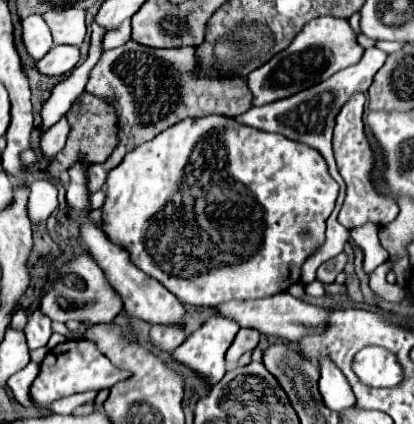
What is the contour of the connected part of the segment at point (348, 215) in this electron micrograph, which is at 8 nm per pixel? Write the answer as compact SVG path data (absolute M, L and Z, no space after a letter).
M363 93L351 95L349 101L343 105L343 109L337 115L337 125L335 125L335 133L333 133L335 159L339 165L339 173L343 175L345 183L347 183L347 197L345 197L345 203L339 211L339 223L345 225L347 229L361 227L369 221L379 227L379 225L391 223L397 217L397 203L391 197L381 195L375 189L373 179L371 179L375 163L373 163L373 151L371 151L369 139L365 135L363 107L365 107L365 95Z

